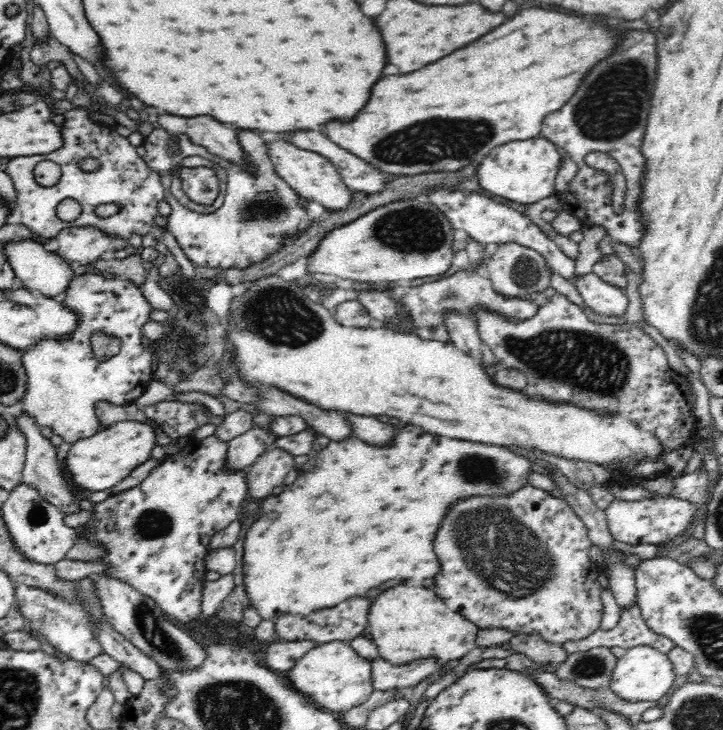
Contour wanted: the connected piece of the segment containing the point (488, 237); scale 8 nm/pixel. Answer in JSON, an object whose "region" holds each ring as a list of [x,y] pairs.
{"region":[[[434,187],[428,194],[425,194],[428,202],[432,202],[446,217],[450,219],[452,228],[456,232],[464,231],[472,239],[480,241],[489,247],[495,247],[507,242],[520,243],[522,246],[531,248],[542,254],[547,263],[566,279],[569,279],[576,268],[576,258],[566,256],[558,244],[548,238],[542,227],[537,225],[532,219],[525,216],[522,212],[496,202],[494,198],[488,198],[476,190],[454,190],[452,187]]]}

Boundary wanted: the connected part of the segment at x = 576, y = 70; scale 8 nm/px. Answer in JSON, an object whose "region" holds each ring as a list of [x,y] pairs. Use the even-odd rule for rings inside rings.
{"region":[[[526,8],[510,22],[504,22],[504,26],[488,32],[480,42],[456,50],[456,54],[432,66],[384,78],[384,82],[376,86],[376,94],[372,94],[372,106],[348,126],[332,126],[328,136],[340,147],[372,162],[380,171],[396,176],[455,171],[471,163],[480,163],[498,146],[539,137],[544,118],[569,104],[598,62],[618,52],[618,44],[624,42],[628,32],[626,28],[612,28],[608,18]]]}

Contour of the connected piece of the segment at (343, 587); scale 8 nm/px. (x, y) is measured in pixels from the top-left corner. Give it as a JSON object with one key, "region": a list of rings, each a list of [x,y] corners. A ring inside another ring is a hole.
{"region":[[[406,424],[406,428],[398,427],[400,430],[394,434],[394,438],[386,444],[386,446],[370,446],[370,443],[358,439],[350,434],[346,438],[339,441],[330,440],[330,442],[318,454],[318,462],[312,470],[299,474],[294,484],[284,487],[284,492],[278,495],[270,495],[264,498],[262,502],[262,516],[252,523],[244,537],[244,555],[243,555],[243,577],[244,590],[252,604],[262,618],[272,618],[277,616],[280,618],[282,614],[288,614],[288,610],[292,610],[292,614],[308,614],[312,610],[324,608],[324,606],[336,606],[352,596],[360,596],[364,592],[368,592],[370,588],[376,588],[382,582],[388,580],[410,580],[410,578],[434,578],[436,579],[443,572],[443,562],[440,562],[438,554],[436,554],[436,536],[438,530],[444,522],[444,518],[448,516],[448,512],[452,512],[452,506],[458,502],[464,502],[472,496],[478,498],[504,498],[504,496],[512,496],[516,494],[520,488],[532,486],[530,478],[534,474],[534,466],[528,458],[512,452],[505,446],[492,446],[488,444],[480,444],[476,442],[464,442],[464,440],[452,440],[452,438],[440,438],[434,434],[428,434],[414,425]]]}

